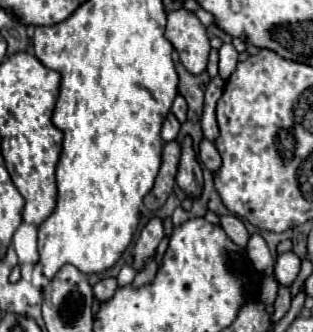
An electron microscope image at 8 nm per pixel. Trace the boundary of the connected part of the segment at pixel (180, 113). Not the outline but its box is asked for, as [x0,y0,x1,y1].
[171,96,187,124]

